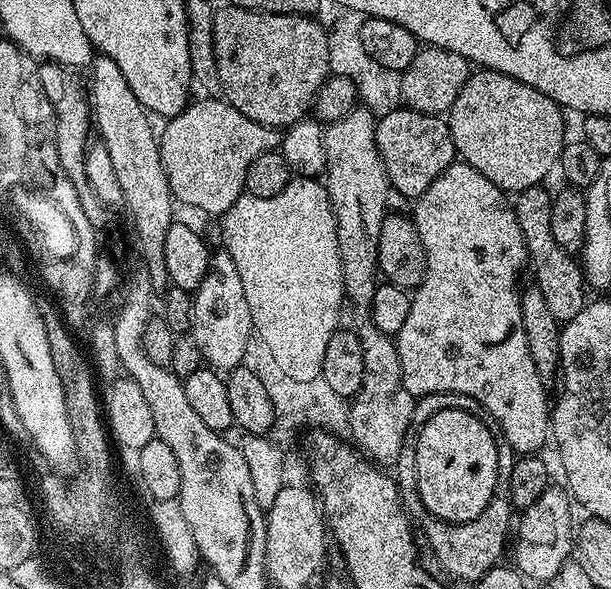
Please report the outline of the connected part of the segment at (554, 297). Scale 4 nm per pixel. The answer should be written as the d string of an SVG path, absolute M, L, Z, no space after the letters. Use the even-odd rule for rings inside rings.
M540 185L518 192L514 196L513 206L515 216L517 217L517 225L521 225L521 233L527 246L529 271L535 274L535 279L533 279L534 286L541 289L541 297L545 297L545 305L553 312L553 317L556 321L562 325L573 321L573 317L577 317L577 313L581 313L581 309L587 306L589 302L589 296L587 296L589 288L587 279L583 276L580 260L565 249L561 249L561 245L557 245L557 240L553 238L553 221L551 220L551 201L553 195L550 190L547 192L545 188L546 186Z

